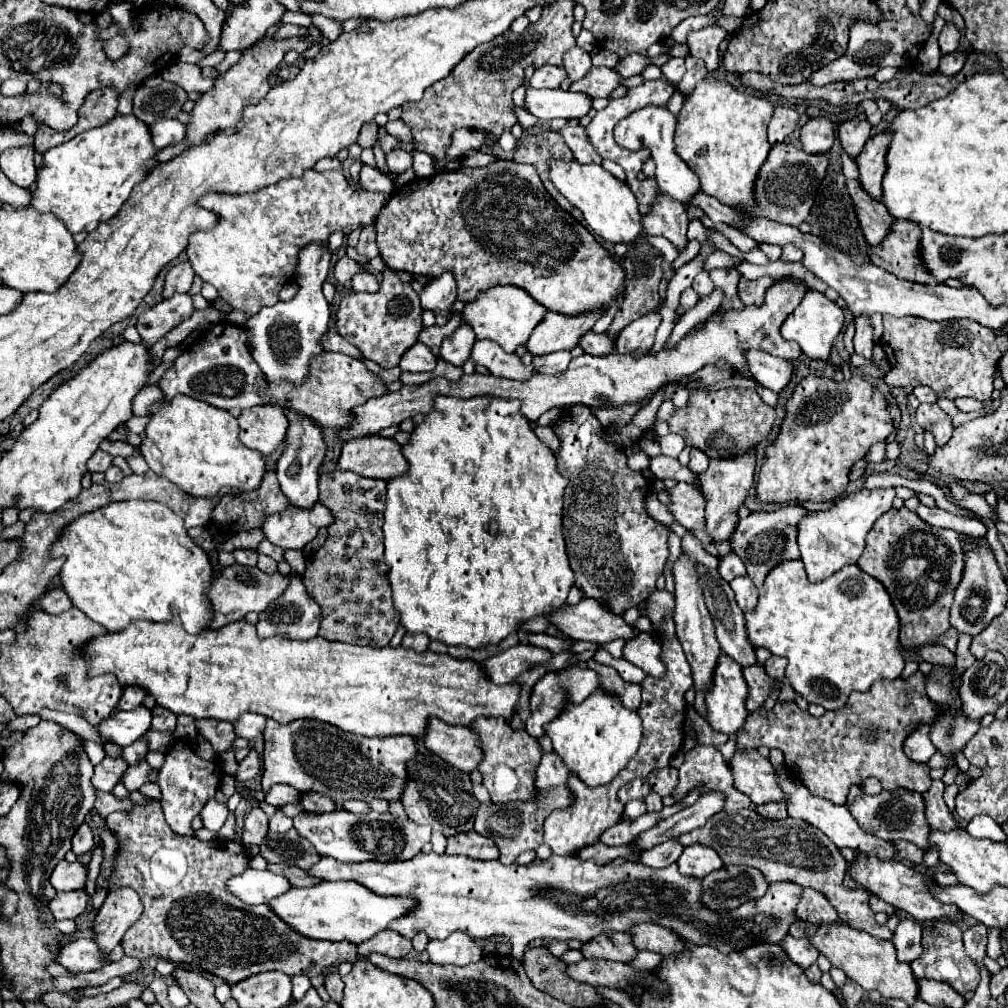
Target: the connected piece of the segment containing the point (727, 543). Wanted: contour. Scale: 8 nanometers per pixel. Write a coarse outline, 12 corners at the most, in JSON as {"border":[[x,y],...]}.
{"border":[[755,453],[711,461],[699,475],[717,557],[733,553]]}

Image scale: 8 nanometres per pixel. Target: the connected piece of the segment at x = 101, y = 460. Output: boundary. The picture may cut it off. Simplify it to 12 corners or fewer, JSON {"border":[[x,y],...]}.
{"border":[[97,451],[87,463],[89,471],[107,471],[113,467],[113,455]]}

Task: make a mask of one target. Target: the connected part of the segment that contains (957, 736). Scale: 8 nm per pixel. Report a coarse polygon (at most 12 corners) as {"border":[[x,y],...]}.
{"border":[[959,711],[931,725],[937,751],[953,757],[979,731]]}

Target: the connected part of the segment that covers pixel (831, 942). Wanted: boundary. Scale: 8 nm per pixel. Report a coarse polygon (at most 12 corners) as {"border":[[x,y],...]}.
{"border":[[847,925],[809,939],[863,989],[919,1001],[891,941]]}

